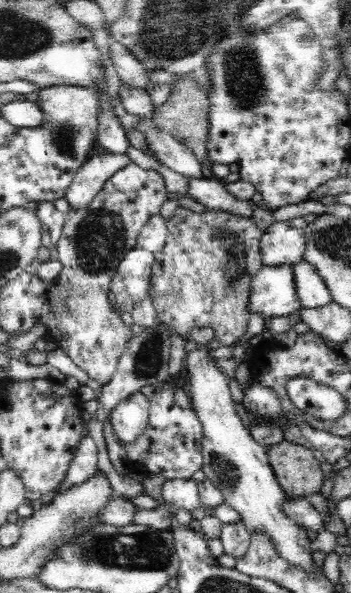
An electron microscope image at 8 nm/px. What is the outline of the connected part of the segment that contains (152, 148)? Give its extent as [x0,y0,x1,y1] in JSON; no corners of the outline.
[136,116,202,178]

